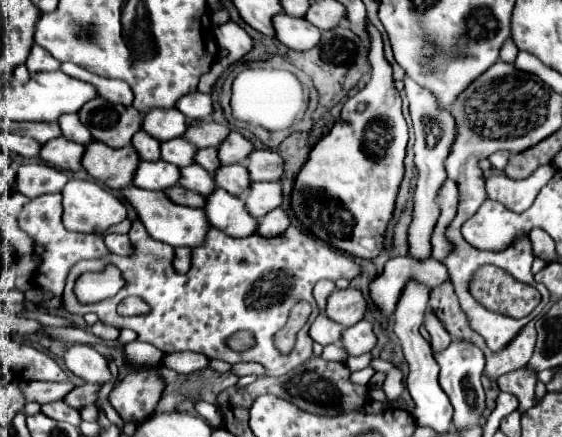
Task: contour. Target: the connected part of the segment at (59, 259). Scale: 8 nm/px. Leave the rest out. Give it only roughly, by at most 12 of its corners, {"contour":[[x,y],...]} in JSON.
{"contour":[[39,195],[19,227],[45,247],[35,285],[63,293],[69,269],[107,255],[103,235],[61,223],[61,195]]}

